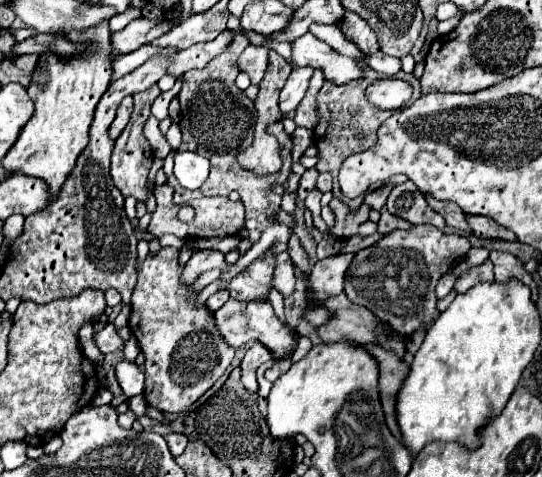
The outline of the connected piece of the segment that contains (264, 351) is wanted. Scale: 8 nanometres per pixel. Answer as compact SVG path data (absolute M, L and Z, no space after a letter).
M254 344L248 348L244 360L242 360L242 384L250 392L258 392L258 380L256 380L256 370L260 364L272 360L272 352L264 344Z

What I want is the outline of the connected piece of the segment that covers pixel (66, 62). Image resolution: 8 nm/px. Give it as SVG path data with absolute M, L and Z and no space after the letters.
M108 20L96 24L94 28L70 30L58 36L70 40L76 46L76 52L74 56L66 58L40 54L28 86L28 96L36 104L36 110L26 122L26 128L22 128L18 140L14 142L14 148L10 148L10 152L2 160L6 170L16 170L46 180L52 192L52 200L58 196L60 186L74 168L78 154L88 144L88 128L94 116L94 108L112 80L112 42Z

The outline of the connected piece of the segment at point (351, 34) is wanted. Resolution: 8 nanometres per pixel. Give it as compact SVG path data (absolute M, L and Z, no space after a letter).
M346 12L344 14L344 24L342 24L342 32L346 34L348 40L352 40L364 54L374 54L378 52L378 40L374 36L374 30L354 12Z

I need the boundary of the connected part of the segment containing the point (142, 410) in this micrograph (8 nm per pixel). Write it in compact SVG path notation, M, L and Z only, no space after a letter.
M141 394L134 396L128 399L128 401L129 401L129 409L136 414L137 418L147 415L146 414L147 402L144 398L144 395Z

